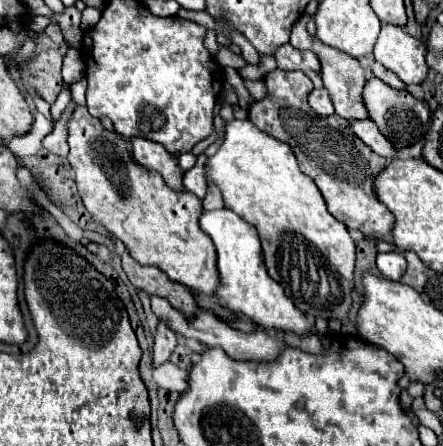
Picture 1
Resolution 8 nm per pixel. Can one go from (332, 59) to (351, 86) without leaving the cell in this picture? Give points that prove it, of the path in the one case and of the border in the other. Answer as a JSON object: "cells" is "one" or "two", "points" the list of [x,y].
{"cells":"one","points":[[343,72]]}

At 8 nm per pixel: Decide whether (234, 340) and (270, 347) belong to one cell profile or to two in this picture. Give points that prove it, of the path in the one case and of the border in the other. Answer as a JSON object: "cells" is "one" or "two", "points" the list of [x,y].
{"cells":"one","points":[[251,347]]}

